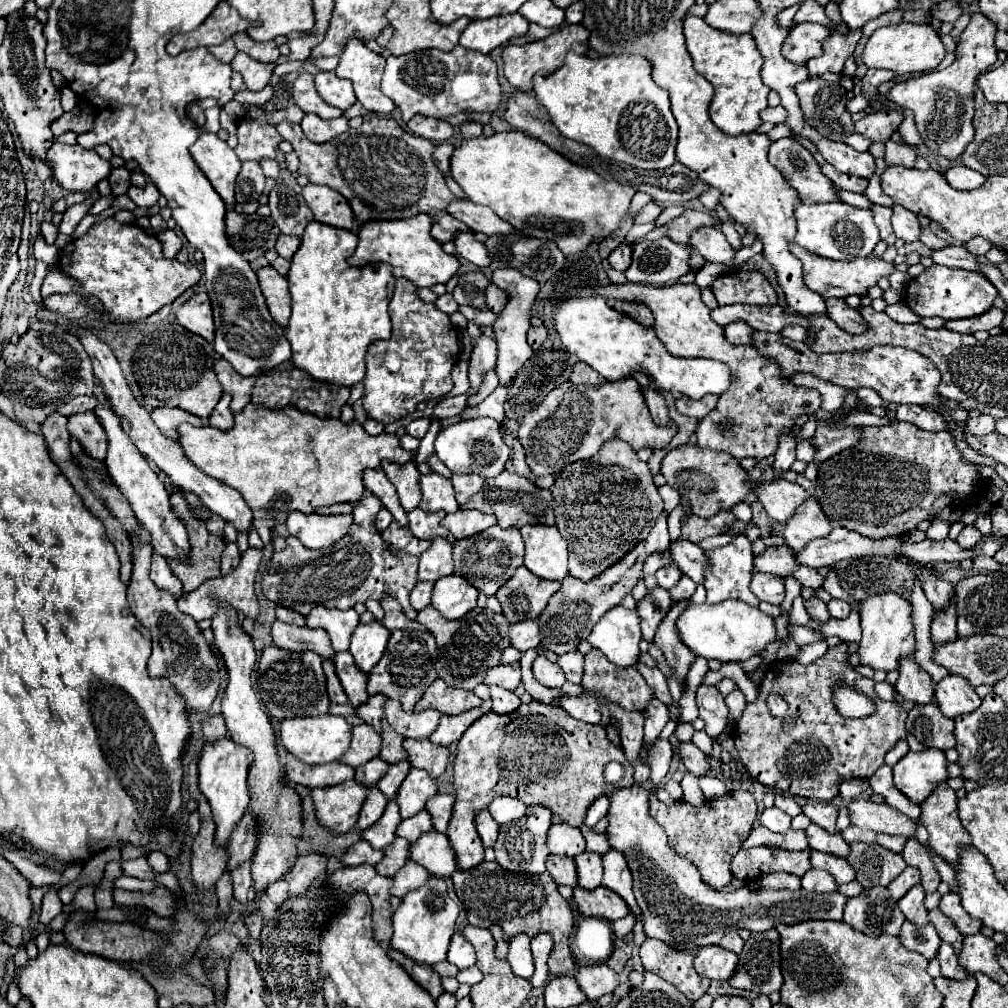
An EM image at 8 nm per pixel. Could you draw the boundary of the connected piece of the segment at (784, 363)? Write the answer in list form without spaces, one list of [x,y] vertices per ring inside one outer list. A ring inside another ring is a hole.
[[[765,331],[753,333],[753,345],[759,349],[761,355],[775,359],[781,365],[785,377],[789,377],[795,371],[807,371],[807,373],[813,373],[825,381],[831,381],[831,383],[847,387],[847,389],[871,387],[885,401],[893,401],[897,405],[907,403],[907,405],[935,407],[935,411],[941,413],[943,419],[947,419],[949,433],[955,433],[955,429],[959,425],[951,417],[947,405],[941,403],[941,395],[937,391],[939,369],[925,355],[919,355],[917,351],[881,345],[881,347],[873,347],[867,353],[859,353],[859,351],[853,351],[853,353],[815,353],[813,349],[809,349],[809,345],[805,345],[801,341],[791,341],[779,333],[765,333]]]

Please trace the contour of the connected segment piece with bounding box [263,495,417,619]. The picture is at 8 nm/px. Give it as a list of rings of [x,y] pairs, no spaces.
[[[363,497],[353,509],[353,525],[341,539],[341,545],[325,547],[319,551],[307,549],[297,537],[287,537],[287,547],[271,557],[263,571],[263,593],[267,599],[307,615],[313,607],[353,609],[367,599],[381,599],[385,593],[403,603],[403,611],[409,619],[417,617],[417,611],[409,603],[409,591],[417,583],[417,559],[403,555],[395,557],[381,539],[375,527],[381,501],[377,497]]]

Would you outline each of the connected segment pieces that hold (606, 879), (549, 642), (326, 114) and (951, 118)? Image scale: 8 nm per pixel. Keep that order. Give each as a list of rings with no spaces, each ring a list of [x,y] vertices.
[[[609,849],[603,855],[603,887],[609,887],[617,895],[621,895],[627,901],[631,913],[639,915],[639,907],[637,907],[633,891],[631,891],[631,871],[629,871],[627,859],[621,851]]]
[[[661,513],[655,527],[649,533],[649,537],[645,541],[641,541],[637,547],[633,547],[623,559],[619,559],[619,563],[607,567],[607,571],[593,577],[591,583],[583,583],[581,579],[571,579],[571,575],[567,575],[567,579],[563,579],[563,583],[561,583],[561,589],[549,599],[547,609],[537,619],[539,629],[541,629],[541,645],[549,651],[555,651],[557,655],[577,651],[579,641],[589,637],[589,633],[591,633],[593,625],[599,621],[599,617],[603,613],[607,613],[611,607],[619,605],[623,601],[623,597],[631,593],[631,589],[637,585],[637,581],[643,579],[645,559],[655,551],[665,551],[669,547],[669,543],[671,543],[671,539],[667,533],[667,515]]]
[[[307,71],[299,73],[297,79],[293,81],[293,99],[305,113],[315,113],[323,119],[335,119],[335,117],[343,115],[343,111],[339,111],[337,107],[323,103],[321,95],[317,93],[317,89],[313,85],[313,75]]]
[[[973,13],[971,23],[967,25],[963,35],[959,37],[955,61],[947,69],[929,73],[927,77],[917,75],[907,81],[901,81],[889,93],[889,101],[897,103],[901,107],[907,107],[915,113],[915,123],[917,123],[923,143],[931,151],[935,151],[947,159],[959,157],[965,151],[967,143],[971,143],[971,139],[975,135],[973,125],[971,125],[973,85],[975,85],[977,75],[981,71],[989,69],[997,59],[995,33],[997,33],[997,27],[995,27],[995,23],[991,23],[991,19],[987,19],[987,15]]]

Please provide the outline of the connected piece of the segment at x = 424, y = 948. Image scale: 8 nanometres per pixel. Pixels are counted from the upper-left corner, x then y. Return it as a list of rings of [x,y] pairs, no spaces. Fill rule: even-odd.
[[[441,877],[431,879],[423,887],[407,893],[399,905],[399,909],[393,913],[393,937],[391,947],[399,951],[401,955],[407,955],[409,959],[415,959],[417,963],[435,965],[447,959],[449,941],[455,933],[455,919],[459,915],[457,903],[449,897],[447,885]]]

